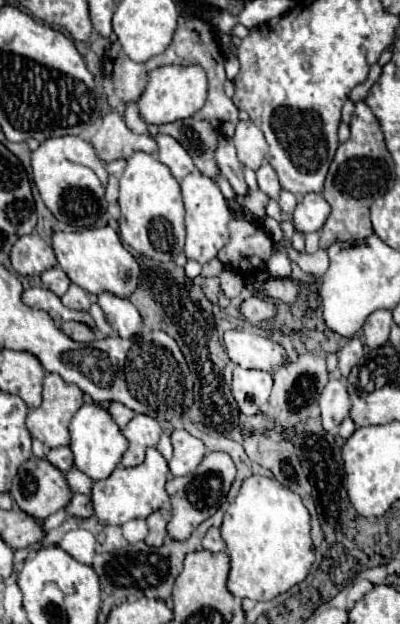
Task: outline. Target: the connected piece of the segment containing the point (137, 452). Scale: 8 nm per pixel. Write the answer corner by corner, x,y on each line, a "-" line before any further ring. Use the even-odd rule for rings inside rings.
136,414
122,432
130,442
130,448
122,458
122,466
138,466
140,462
144,462
146,448
158,444
162,436
162,426
158,424
158,420
146,414

